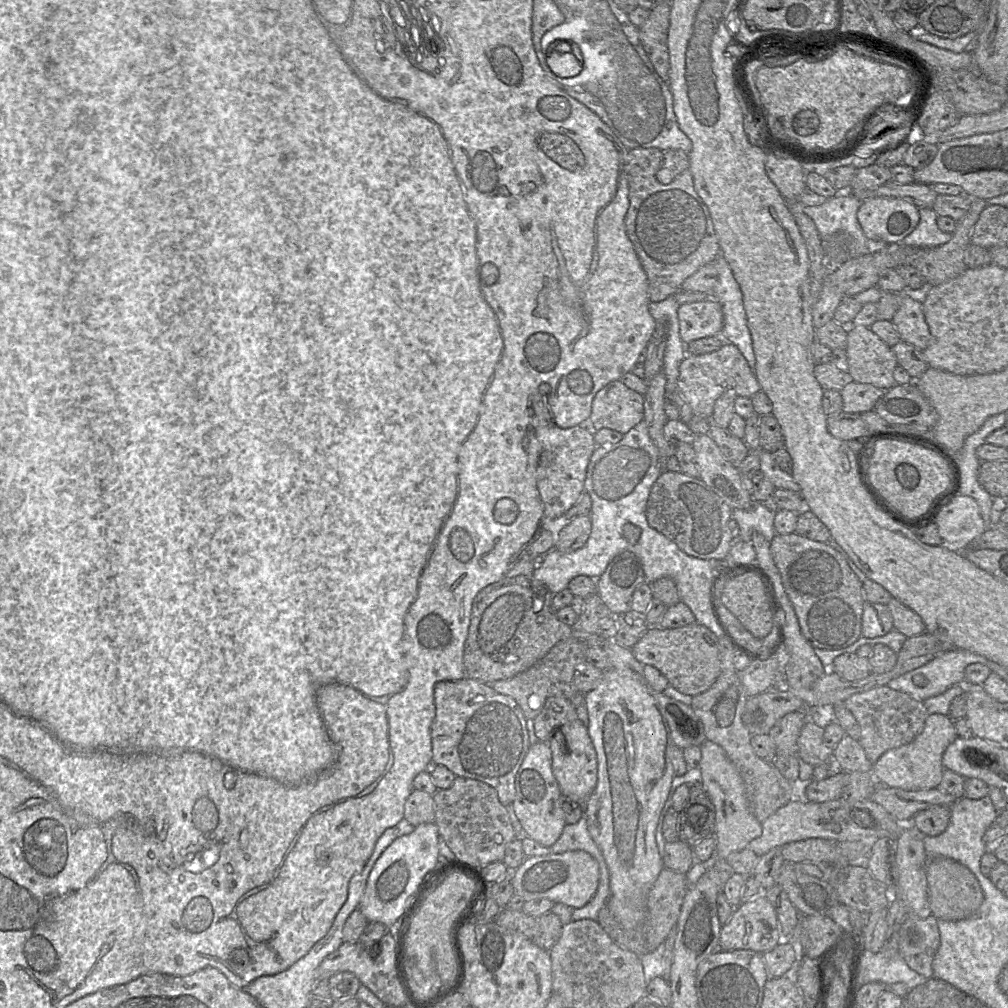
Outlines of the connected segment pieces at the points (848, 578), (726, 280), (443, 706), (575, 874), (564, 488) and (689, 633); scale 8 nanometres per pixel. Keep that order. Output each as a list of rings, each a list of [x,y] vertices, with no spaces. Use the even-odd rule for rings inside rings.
[[[790,533],[776,534],[770,542],[770,552],[801,632],[813,648],[838,650],[852,645],[862,636],[866,602],[862,582],[835,549]]]
[[[722,253],[715,260],[718,279],[711,291],[711,297],[722,306],[723,328],[720,336],[725,343],[737,346],[755,373],[756,358],[751,333],[747,325],[741,288]]]
[[[465,677],[437,682],[434,686],[434,703],[435,718],[431,725],[432,764],[445,766],[457,777],[489,785],[495,789],[504,807],[512,805],[515,799],[515,778],[530,748],[526,718],[516,701],[483,682]]]
[[[581,850],[561,854],[526,857],[523,863],[511,871],[514,894],[525,901],[546,898],[573,909],[584,907],[594,897],[599,885],[599,865],[594,857]]]
[[[533,419],[541,453],[536,471],[537,488],[546,519],[556,519],[574,506],[585,491],[586,470],[596,446],[592,433],[584,426],[559,428],[553,421]]]
[[[698,623],[673,629],[650,626],[631,650],[641,664],[655,667],[666,677],[670,686],[691,697],[708,690],[720,674],[718,638],[707,627]]]

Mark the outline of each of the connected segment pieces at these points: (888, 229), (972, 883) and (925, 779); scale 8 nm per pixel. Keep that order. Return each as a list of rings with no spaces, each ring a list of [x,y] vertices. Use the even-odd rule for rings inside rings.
[[[873,197],[862,201],[857,220],[874,244],[898,244],[919,223],[919,209],[899,198]]]
[[[926,855],[925,876],[931,914],[941,920],[959,921],[973,916],[984,900],[983,890],[976,876],[963,864],[942,855]]]
[[[929,714],[923,731],[912,742],[886,751],[873,764],[871,772],[882,786],[904,790],[937,788],[944,771],[943,754],[957,737],[954,720],[942,714]]]

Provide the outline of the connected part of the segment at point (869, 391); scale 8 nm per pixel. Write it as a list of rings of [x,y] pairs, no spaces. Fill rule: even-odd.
[[[851,381],[840,390],[843,399],[842,411],[857,414],[871,411],[885,392],[886,390],[872,384]]]

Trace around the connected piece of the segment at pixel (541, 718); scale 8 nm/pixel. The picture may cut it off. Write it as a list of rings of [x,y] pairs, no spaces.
[[[550,697],[541,712],[533,719],[534,731],[539,742],[548,742],[561,726],[578,719],[571,701],[564,697]]]

